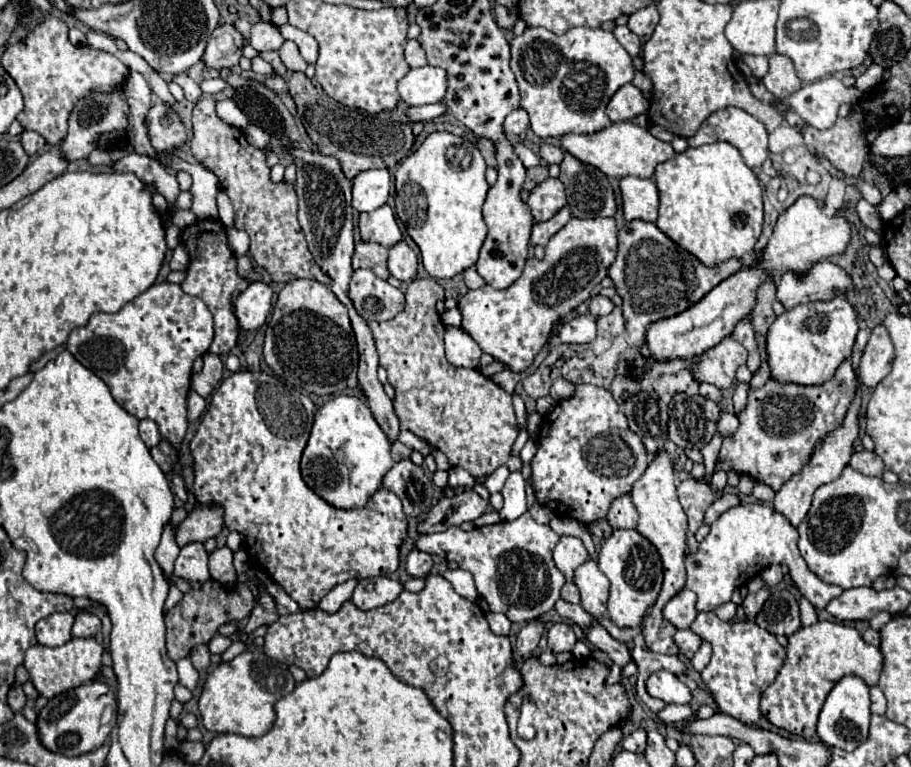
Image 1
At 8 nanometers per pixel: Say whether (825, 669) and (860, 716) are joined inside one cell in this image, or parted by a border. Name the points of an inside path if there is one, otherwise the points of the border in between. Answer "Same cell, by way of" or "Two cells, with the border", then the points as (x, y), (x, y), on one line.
Two cells, with the border (817, 735), (819, 714), (824, 701), (832, 687), (842, 677), (851, 674), (858, 675), (869, 686)

